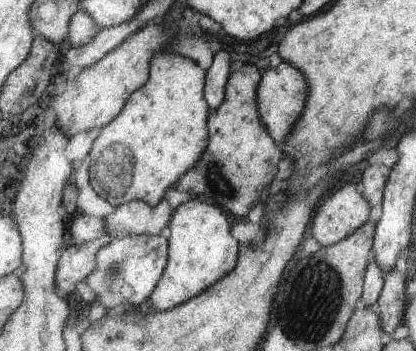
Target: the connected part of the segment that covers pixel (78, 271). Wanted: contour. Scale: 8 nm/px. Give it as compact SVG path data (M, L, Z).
M105 234L95 241L69 245L59 260L56 281L64 295L76 293L75 285L85 282L86 277L96 268L99 250L112 240Z

